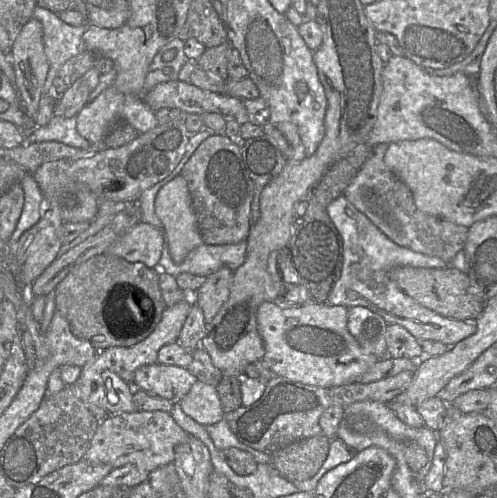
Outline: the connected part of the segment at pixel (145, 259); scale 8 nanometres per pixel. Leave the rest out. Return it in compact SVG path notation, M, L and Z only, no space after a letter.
M140 221L119 238L109 253L130 263L142 263L154 268L159 262L163 246L163 231L151 224Z

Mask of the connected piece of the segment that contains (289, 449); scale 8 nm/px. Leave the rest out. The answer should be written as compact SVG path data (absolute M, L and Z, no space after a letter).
M322 433L278 449L271 454L270 463L290 482L308 480L322 467L329 446L330 439Z

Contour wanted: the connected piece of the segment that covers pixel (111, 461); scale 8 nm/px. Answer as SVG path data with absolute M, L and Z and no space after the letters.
M136 410L111 414L97 425L82 460L112 468L134 465L150 473L171 464L176 447L187 442L189 436L168 412Z

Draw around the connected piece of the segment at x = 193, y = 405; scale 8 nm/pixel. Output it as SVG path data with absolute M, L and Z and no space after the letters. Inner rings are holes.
M199 380L180 400L179 405L186 415L203 426L215 424L225 418L216 388Z

